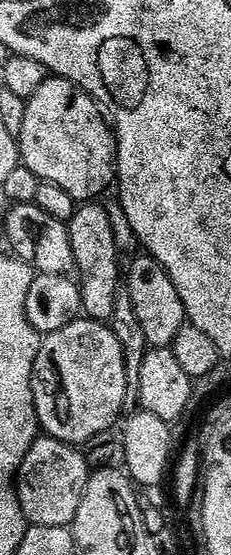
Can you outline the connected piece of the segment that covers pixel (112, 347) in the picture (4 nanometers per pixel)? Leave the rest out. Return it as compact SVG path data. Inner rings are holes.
M75 319L60 327L55 333L48 333L42 337L38 358L34 364L32 391L34 406L38 412L38 423L45 436L54 437L66 445L85 446L85 441L100 436L105 429L113 427L118 416L123 416L126 388L128 382L125 377L125 351L109 324L89 319Z

